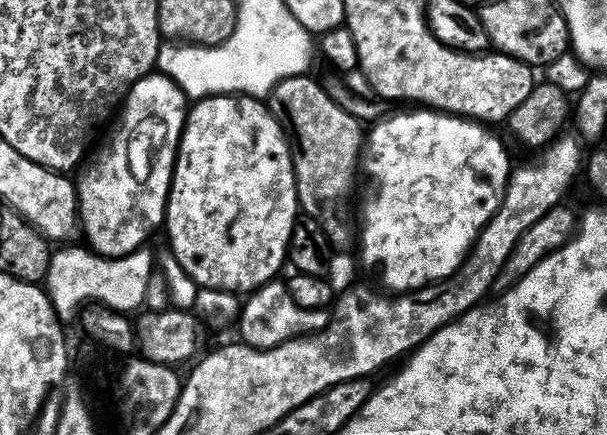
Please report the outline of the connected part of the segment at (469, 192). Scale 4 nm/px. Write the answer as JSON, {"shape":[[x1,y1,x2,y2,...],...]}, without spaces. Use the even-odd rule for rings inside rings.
{"shape":[[432,109,409,111,412,111,409,115,396,115,393,119,385,118,377,122,366,139,366,167,368,163,368,175,372,178,373,185,376,186,376,192,373,193,372,200,369,201,368,208,364,211,364,259,372,267,381,267,380,275,384,278,385,285,388,286,385,288,392,293,415,293,421,287,431,287,433,283,441,283,442,280,449,279,456,273,472,252,472,246,475,245,484,226,494,217,494,213,498,213,500,203,508,188,508,178,512,176,514,170,514,164,508,160,507,149,488,132,491,130,487,126,463,117,449,117,447,114,437,113]]}

